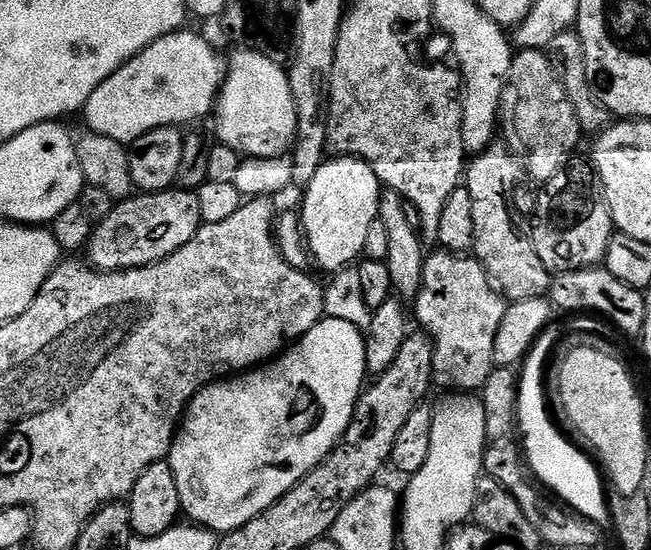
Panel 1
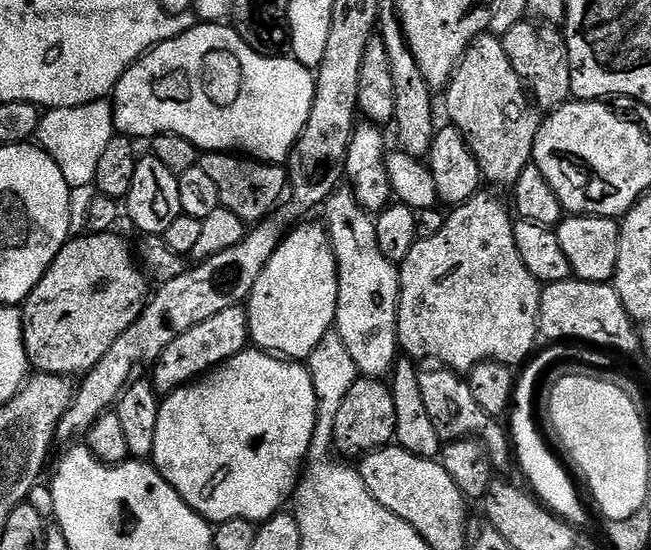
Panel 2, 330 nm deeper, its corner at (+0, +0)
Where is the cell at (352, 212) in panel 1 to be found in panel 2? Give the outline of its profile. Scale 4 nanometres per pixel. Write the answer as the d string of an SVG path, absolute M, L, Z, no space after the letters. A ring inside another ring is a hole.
M300 222L285 235L273 256L265 264L261 276L246 301L248 335L255 347L293 362L307 361L309 354L322 342L326 333L333 331L338 306L338 266L334 246L323 223Z

